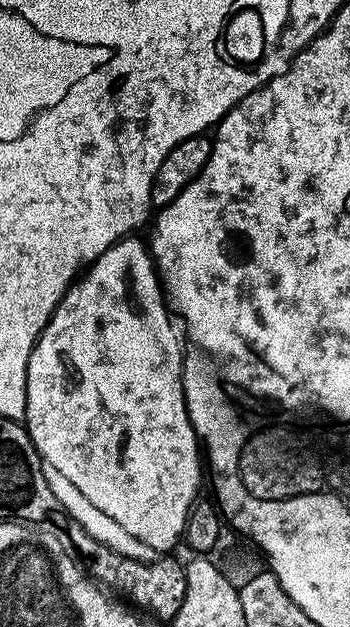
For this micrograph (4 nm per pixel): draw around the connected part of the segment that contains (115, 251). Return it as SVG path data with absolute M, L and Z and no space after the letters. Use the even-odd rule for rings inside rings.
M126 238L120 240L118 244L113 244L105 253L101 255L98 260L94 260L92 264L88 265L87 271L78 279L69 289L65 292L65 297L59 302L59 306L53 311L53 316L47 322L47 326L41 332L41 335L37 337L37 345L31 350L31 358L29 359L29 365L27 366L27 410L25 411L25 419L23 421L23 427L26 432L29 433L31 442L35 446L35 450L41 455L42 461L45 464L50 464L61 469L61 472L69 476L73 483L77 484L78 488L81 488L82 492L85 492L86 496L89 496L90 500L93 500L97 507L105 509L105 512L109 512L109 517L114 516L114 519L120 520L124 525L124 529L130 541L136 542L138 545L144 546L146 549L151 550L154 548L154 553L157 554L169 554L174 550L173 547L179 544L179 541L185 535L185 523L189 517L189 511L193 509L195 501L198 499L199 493L197 493L197 487L201 484L201 472L203 476L203 456L199 451L199 441L197 439L197 432L193 429L193 424L189 421L189 411L185 405L185 382L183 379L183 344L177 341L177 332L173 329L173 324L169 321L171 317L170 309L167 307L167 297L162 289L160 279L157 274L157 267L153 264L153 256L149 253L146 241L133 240L137 238Z

